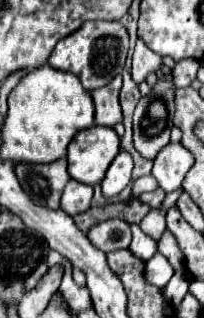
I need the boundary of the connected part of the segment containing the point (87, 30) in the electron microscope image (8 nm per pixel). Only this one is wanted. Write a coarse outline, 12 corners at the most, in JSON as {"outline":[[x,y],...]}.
{"outline":[[86,21],[48,63],[92,91],[124,69],[128,31]]}

